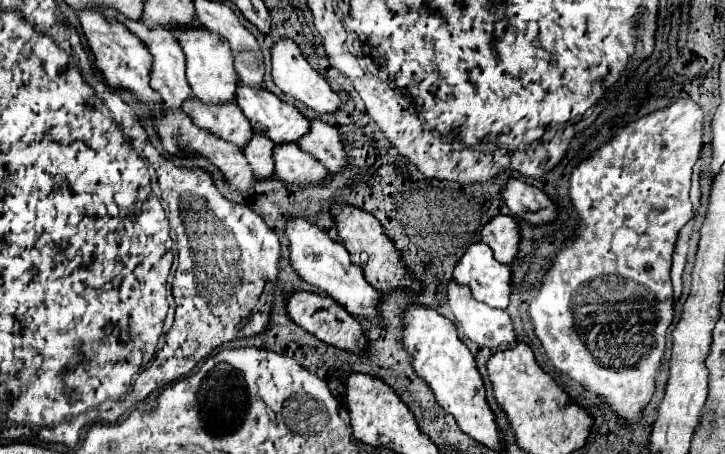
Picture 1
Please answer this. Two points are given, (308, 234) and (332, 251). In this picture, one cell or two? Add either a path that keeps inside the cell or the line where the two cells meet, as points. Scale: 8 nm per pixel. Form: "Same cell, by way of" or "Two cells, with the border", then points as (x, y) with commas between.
Same cell, by way of (320, 244)

